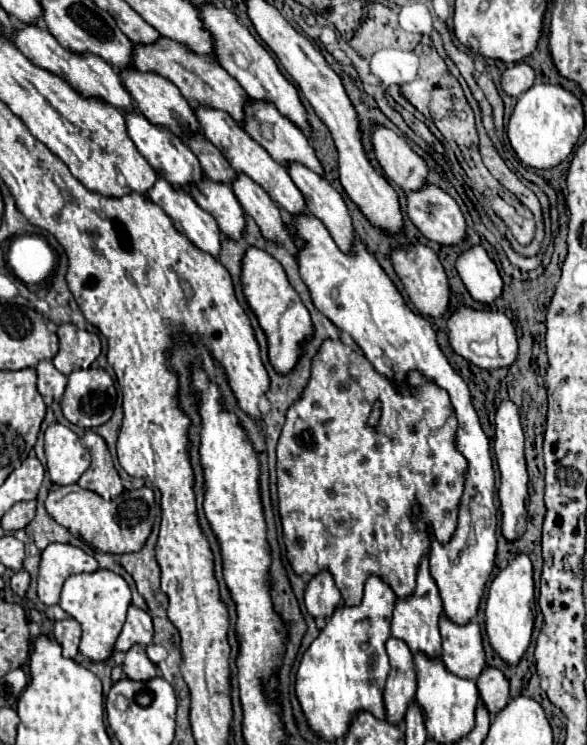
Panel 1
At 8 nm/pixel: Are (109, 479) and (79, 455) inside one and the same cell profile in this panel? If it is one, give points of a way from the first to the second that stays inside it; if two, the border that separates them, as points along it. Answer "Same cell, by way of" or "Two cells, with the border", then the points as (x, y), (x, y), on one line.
Two cells, with the border (77, 483), (83, 472), (91, 465), (92, 460), (89, 449), (83, 446), (80, 438)

